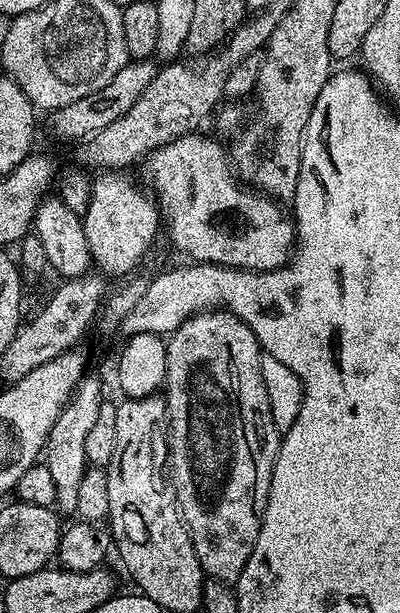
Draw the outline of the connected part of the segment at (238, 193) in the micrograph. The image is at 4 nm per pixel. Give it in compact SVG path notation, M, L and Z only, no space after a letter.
M193 132L178 137L160 149L151 150L142 162L143 177L151 184L150 192L157 198L165 233L171 236L176 251L195 263L227 265L230 269L244 271L280 269L287 264L295 248L295 223L288 210L286 213L278 200L240 184L224 146L222 149L213 138L199 136L198 132Z

